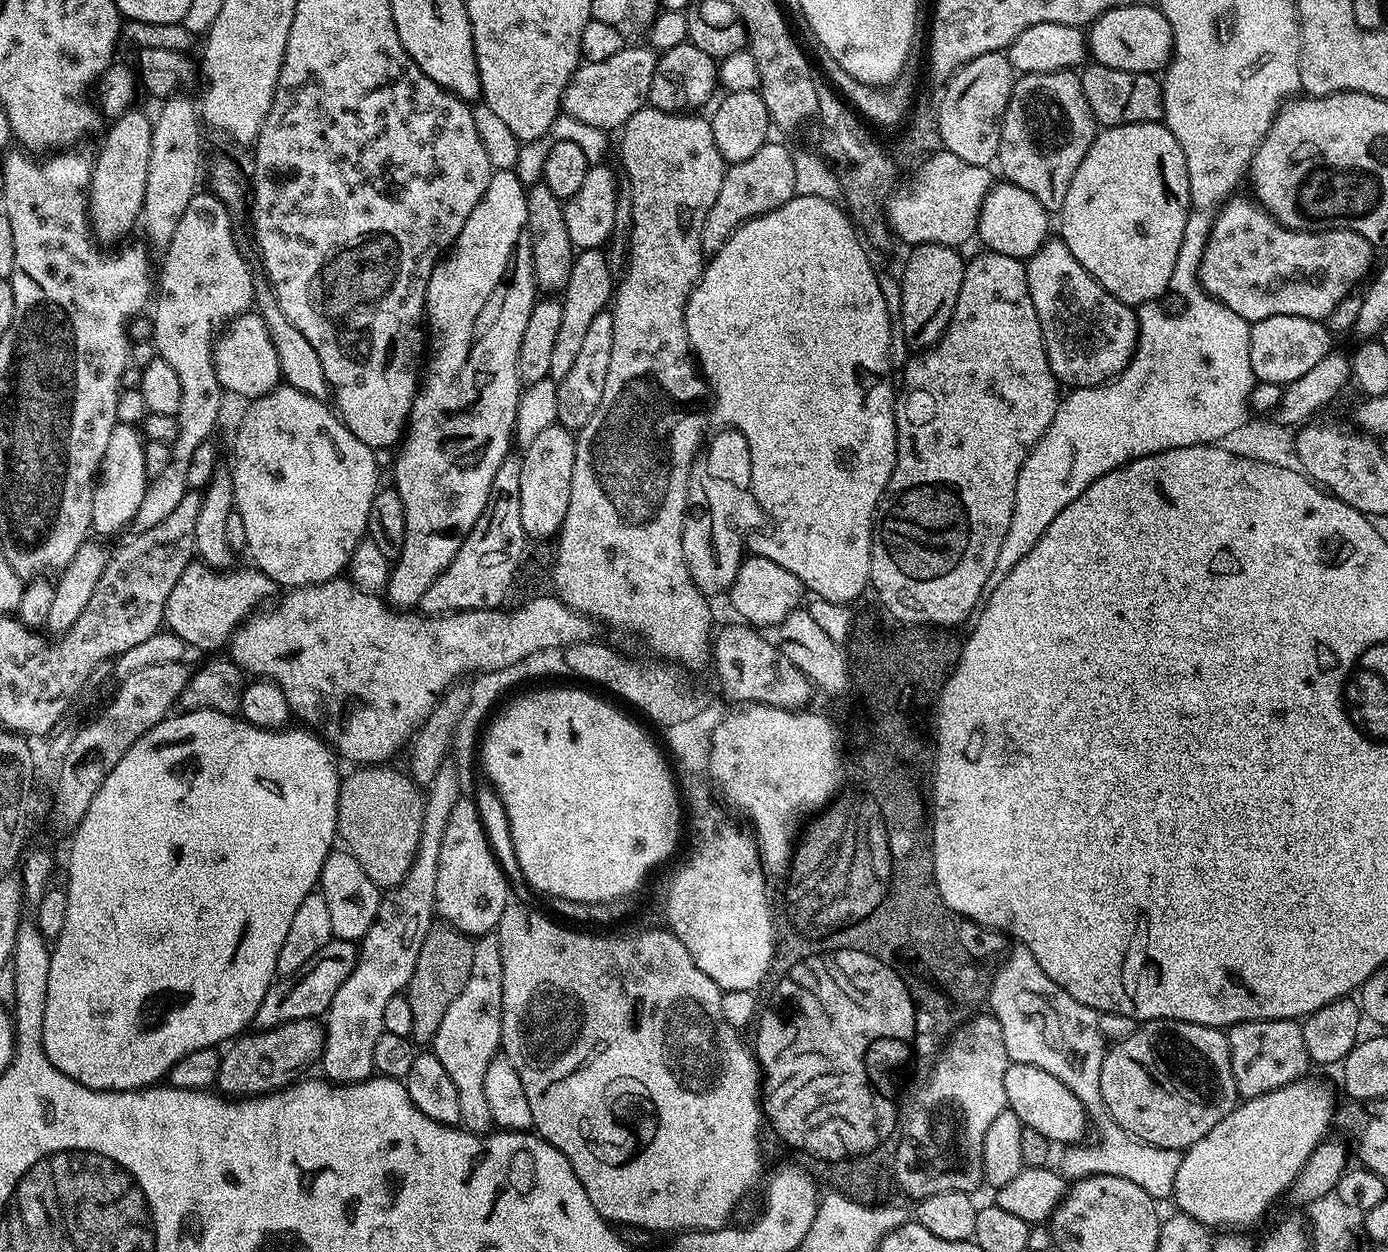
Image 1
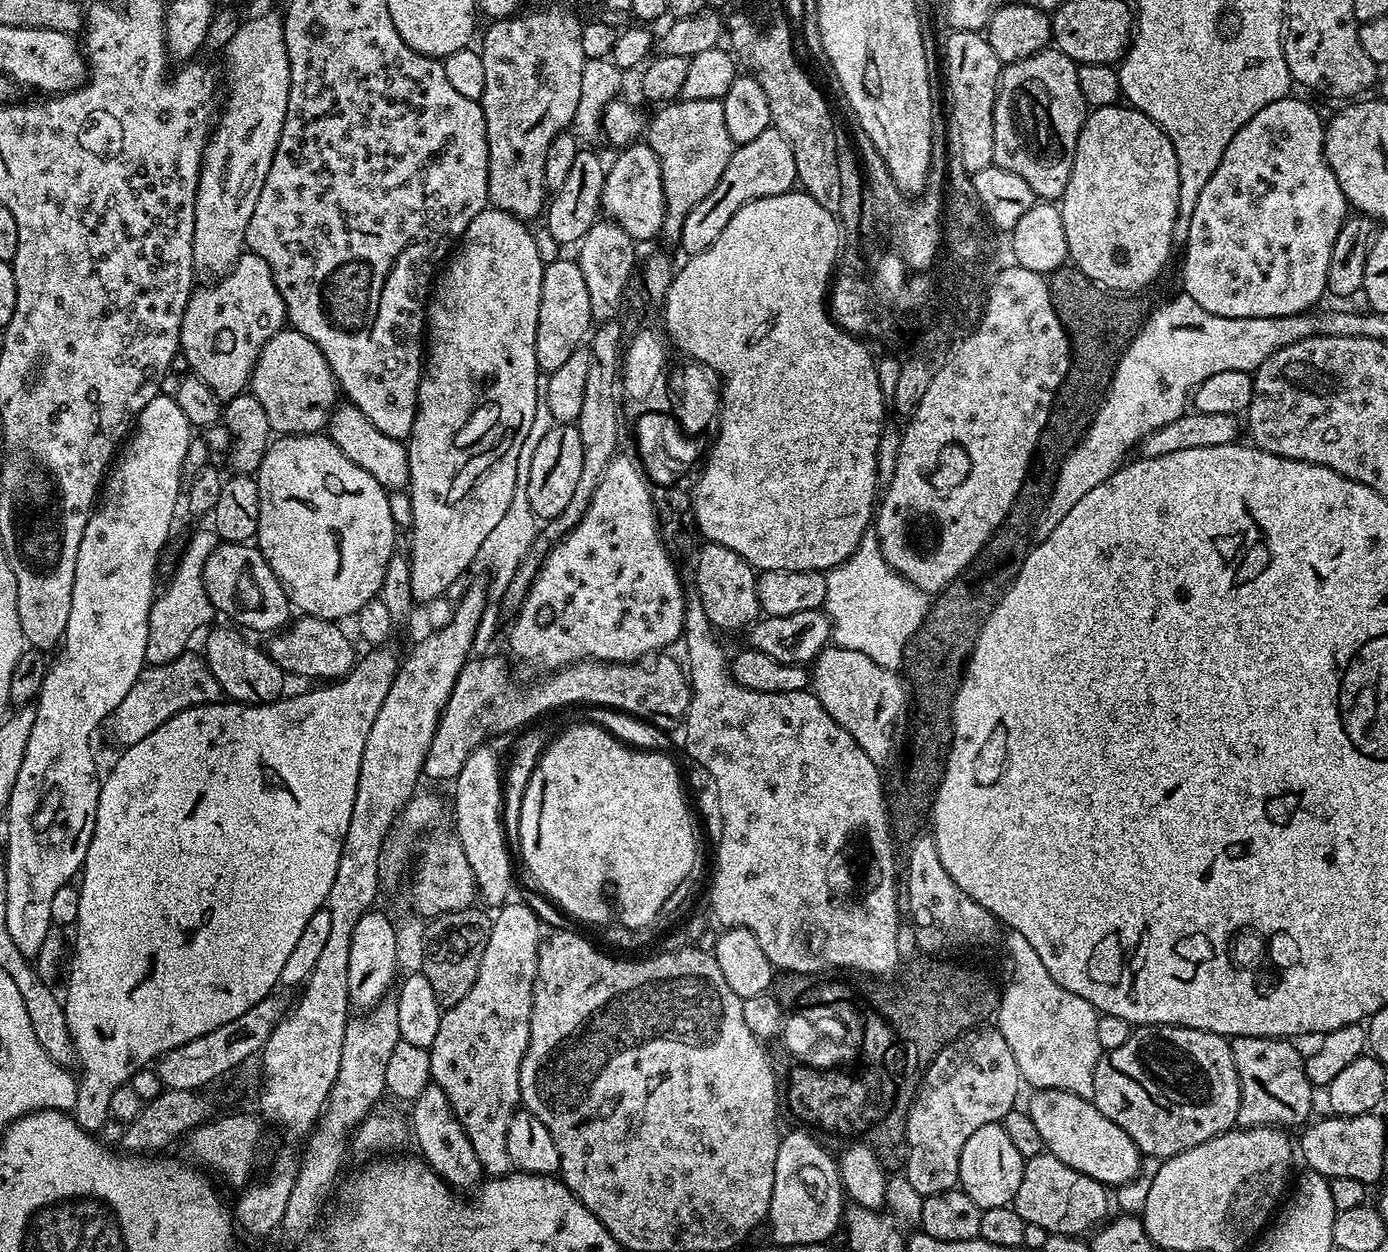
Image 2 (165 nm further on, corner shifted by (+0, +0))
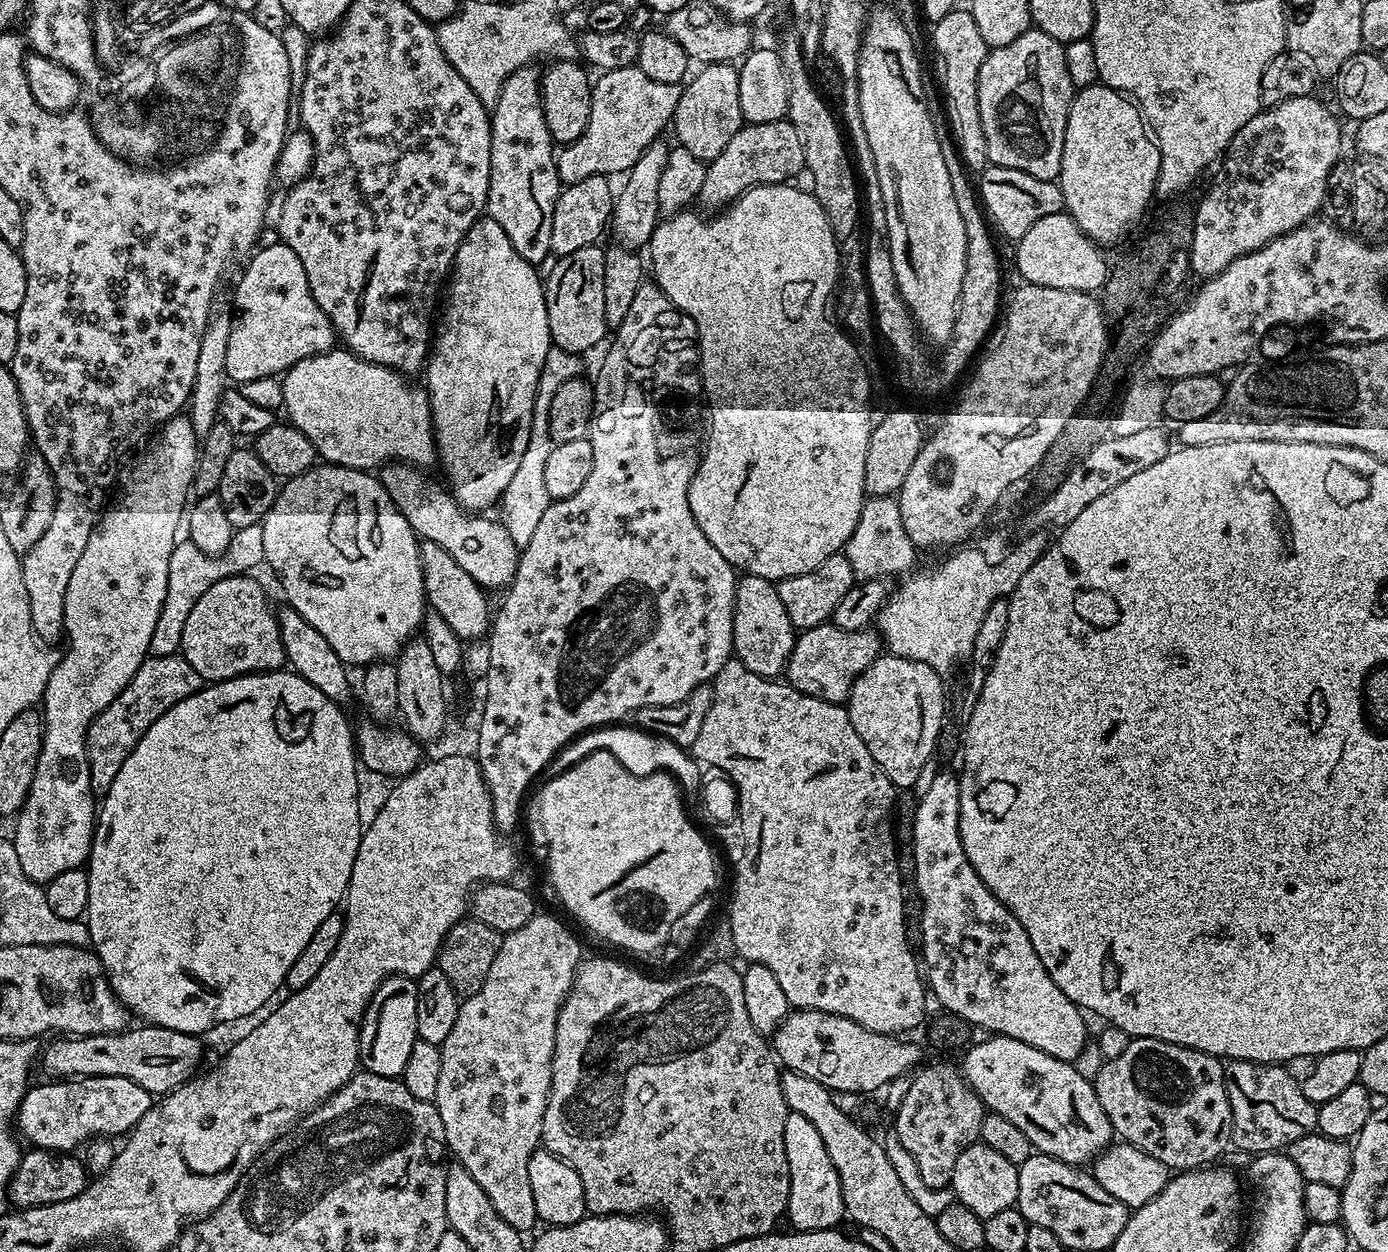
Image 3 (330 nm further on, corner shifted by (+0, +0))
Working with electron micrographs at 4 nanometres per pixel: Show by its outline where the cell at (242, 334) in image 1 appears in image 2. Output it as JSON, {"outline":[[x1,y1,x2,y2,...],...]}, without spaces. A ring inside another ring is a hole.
{"outline":[[285,326,275,332,260,351,252,368,250,392,266,410,273,433,320,434,328,427,338,385,322,350,318,350,306,334]]}

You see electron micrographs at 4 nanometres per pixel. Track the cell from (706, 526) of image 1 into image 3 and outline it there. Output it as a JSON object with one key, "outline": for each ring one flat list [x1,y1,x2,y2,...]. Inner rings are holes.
{"outline":[[741,575,736,581,736,617,732,635,735,659,742,661,746,670,754,670,754,674,779,677,788,667,790,650,794,650,797,635,798,629,790,622,782,598,778,598,776,584,761,576]]}

